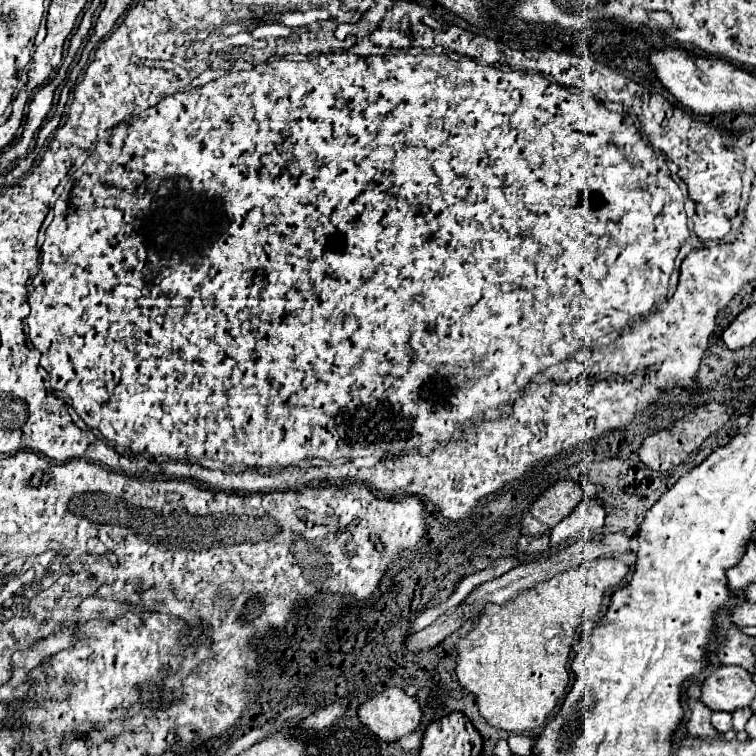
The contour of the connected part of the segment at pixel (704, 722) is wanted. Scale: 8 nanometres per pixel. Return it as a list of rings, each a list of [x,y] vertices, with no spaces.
[[[690,698],[688,700],[690,706],[690,716],[688,716],[688,732],[694,738],[710,738],[710,736],[720,736],[716,734],[716,728],[712,726],[710,718],[712,718],[712,710],[708,706],[704,706],[702,702]]]

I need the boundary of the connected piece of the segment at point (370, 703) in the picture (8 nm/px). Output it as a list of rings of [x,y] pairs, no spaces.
[[[384,688],[358,708],[358,718],[380,740],[396,742],[422,722],[422,706],[400,688]]]

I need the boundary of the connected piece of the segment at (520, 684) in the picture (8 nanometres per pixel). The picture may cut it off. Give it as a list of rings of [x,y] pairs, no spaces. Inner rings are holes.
[[[598,558],[538,584],[504,606],[486,606],[478,624],[456,644],[458,682],[476,694],[486,722],[504,732],[532,732],[544,726],[568,690],[568,656],[576,626],[598,618],[608,586],[620,586],[628,566],[616,558]]]

